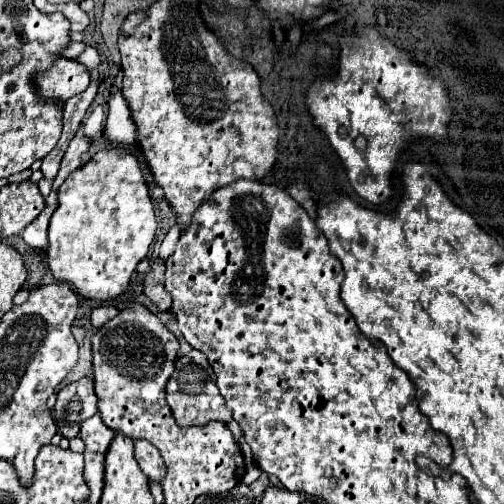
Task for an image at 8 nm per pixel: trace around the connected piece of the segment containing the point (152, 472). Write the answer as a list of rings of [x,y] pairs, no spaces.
[[[137,440],[135,442],[135,458],[149,480],[159,484],[161,478],[165,478],[165,474],[167,474],[165,462],[153,444],[149,444],[147,440]]]

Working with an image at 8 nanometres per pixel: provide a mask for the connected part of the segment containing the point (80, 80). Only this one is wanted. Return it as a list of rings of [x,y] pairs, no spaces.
[[[59,58],[51,70],[37,78],[37,86],[45,98],[57,98],[65,104],[89,86],[89,70],[73,58]]]

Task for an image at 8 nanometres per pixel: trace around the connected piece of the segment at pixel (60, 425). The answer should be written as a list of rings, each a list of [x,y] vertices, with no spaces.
[[[85,376],[75,382],[69,382],[57,392],[57,402],[53,416],[57,422],[57,432],[65,438],[79,434],[81,424],[97,414],[99,398],[93,390],[93,378]]]

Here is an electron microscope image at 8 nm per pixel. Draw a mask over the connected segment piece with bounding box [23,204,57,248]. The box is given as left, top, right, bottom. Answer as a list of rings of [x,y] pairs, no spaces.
[[[47,204],[45,210],[37,216],[37,222],[29,224],[23,230],[23,240],[31,248],[45,248],[47,246],[47,226],[49,226],[49,218],[53,216],[55,210],[57,210],[57,204]]]

